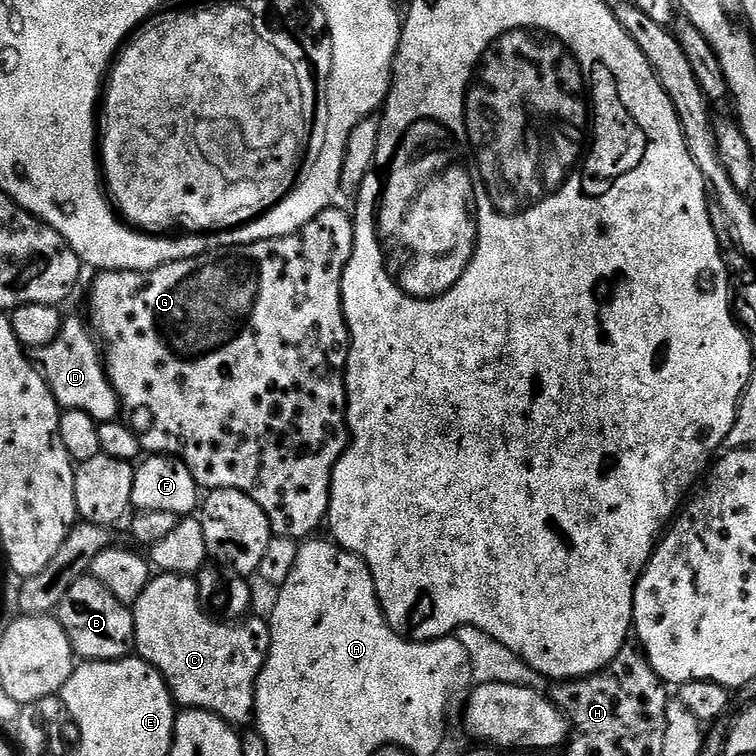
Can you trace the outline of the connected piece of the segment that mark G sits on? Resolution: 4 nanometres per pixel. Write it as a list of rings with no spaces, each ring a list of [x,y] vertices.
[[[329,206],[324,208],[310,222],[306,222],[306,226],[299,228],[293,236],[279,236],[273,240],[259,240],[253,244],[233,244],[231,246],[193,254],[186,257],[185,260],[166,262],[162,266],[151,268],[145,272],[97,271],[95,275],[93,275],[96,277],[92,280],[92,289],[88,292],[87,323],[90,325],[91,331],[95,333],[99,343],[102,345],[102,359],[104,361],[104,367],[108,369],[108,380],[114,386],[116,396],[120,399],[121,409],[126,413],[126,416],[128,412],[128,417],[126,417],[127,423],[134,430],[134,434],[138,438],[141,449],[148,454],[179,457],[179,459],[184,461],[184,465],[190,470],[190,474],[194,474],[194,482],[201,490],[233,488],[242,494],[246,494],[250,498],[254,498],[254,502],[258,502],[258,506],[262,506],[262,514],[266,514],[266,518],[270,522],[272,535],[285,536],[297,542],[311,537],[313,533],[315,533],[312,531],[314,531],[319,524],[323,525],[325,523],[328,515],[330,494],[332,493],[332,471],[334,470],[334,466],[342,458],[342,454],[348,449],[348,387],[344,385],[344,374],[348,370],[348,351],[352,345],[352,335],[348,333],[348,323],[344,317],[342,278],[344,277],[344,271],[346,270],[348,259],[350,258],[352,247],[354,246],[356,225],[353,217],[349,215],[349,213],[347,216],[342,209],[336,207],[337,206]]]

